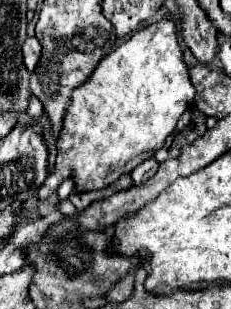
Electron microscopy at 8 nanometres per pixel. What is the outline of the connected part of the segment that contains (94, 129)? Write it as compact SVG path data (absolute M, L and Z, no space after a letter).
M161 20L153 26L143 28L133 34L127 42L117 46L107 58L103 58L89 80L85 80L71 94L71 104L63 118L63 128L57 140L55 166L45 180L45 184L55 192L55 188L73 176L75 190L89 192L101 190L113 184L121 174L129 174L141 162L151 158L175 130L179 116L193 104L195 88L189 80L187 66L183 62L183 52L177 42L177 24Z

